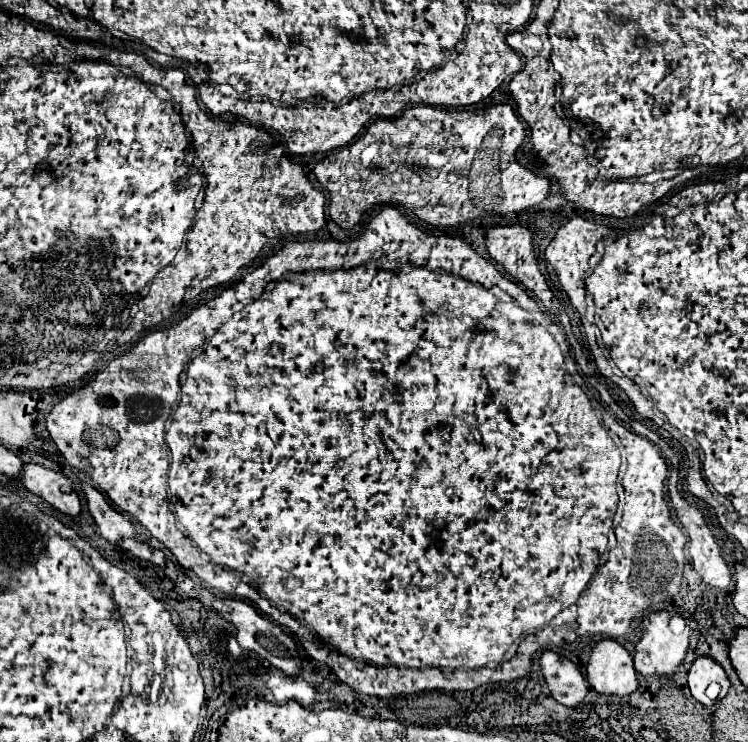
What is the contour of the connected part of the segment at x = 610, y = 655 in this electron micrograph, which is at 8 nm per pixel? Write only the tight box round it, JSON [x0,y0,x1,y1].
[587,640,637,696]

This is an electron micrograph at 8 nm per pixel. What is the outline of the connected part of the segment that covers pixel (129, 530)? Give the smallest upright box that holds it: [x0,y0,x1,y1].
[83,484,135,544]

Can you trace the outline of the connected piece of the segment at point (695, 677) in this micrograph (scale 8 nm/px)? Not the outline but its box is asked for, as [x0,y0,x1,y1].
[687,656,731,706]

